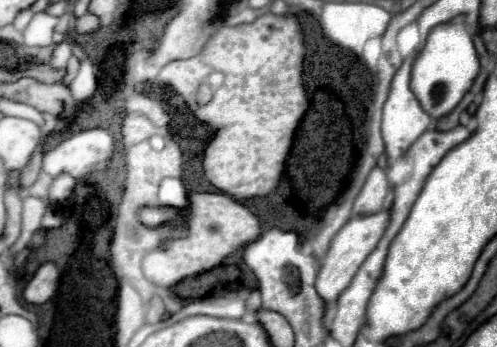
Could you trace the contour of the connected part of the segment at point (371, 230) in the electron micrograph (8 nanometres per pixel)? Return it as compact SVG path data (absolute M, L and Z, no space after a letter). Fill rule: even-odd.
M390 204L384 210L376 212L376 214L352 216L350 222L336 234L326 258L322 260L322 270L318 272L318 278L316 278L318 294L322 294L322 298L326 298L326 304L336 300L340 296L340 292L350 284L350 280L354 278L354 274L360 268L360 264L376 248L376 244L382 238L388 222L390 222Z

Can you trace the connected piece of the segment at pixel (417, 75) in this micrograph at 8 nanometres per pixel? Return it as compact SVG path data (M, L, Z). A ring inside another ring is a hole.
M458 16L454 18L454 22L436 26L430 32L424 50L418 54L412 66L412 90L416 98L422 102L422 108L432 118L442 118L448 112L452 112L456 104L464 98L478 70L480 70L480 62L478 62L478 54L472 42L472 34L464 18Z

